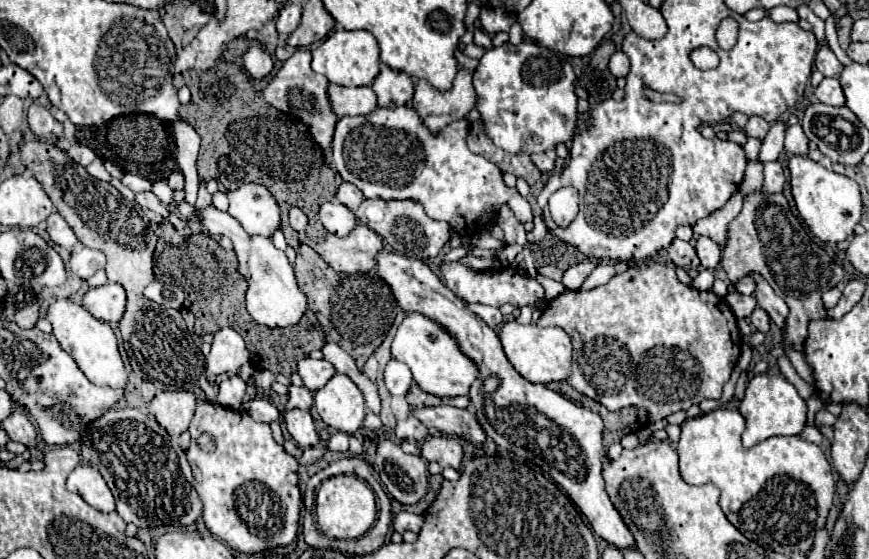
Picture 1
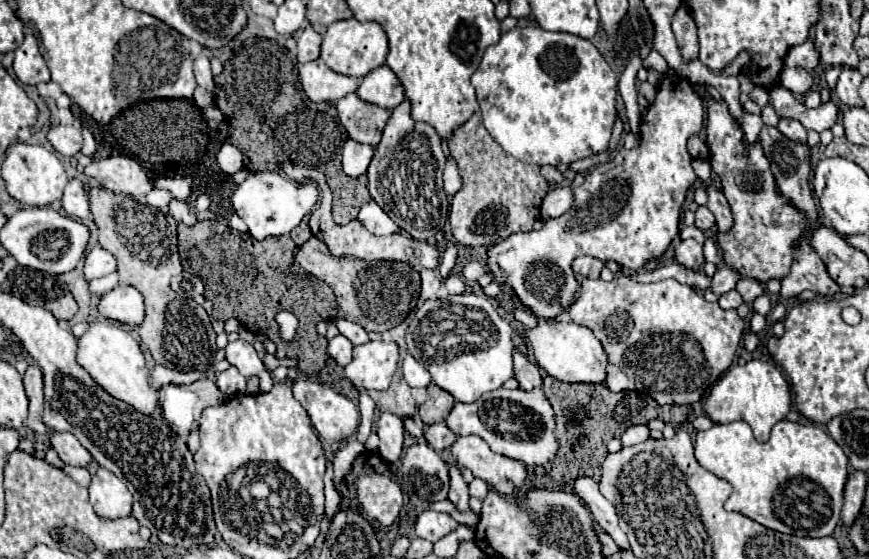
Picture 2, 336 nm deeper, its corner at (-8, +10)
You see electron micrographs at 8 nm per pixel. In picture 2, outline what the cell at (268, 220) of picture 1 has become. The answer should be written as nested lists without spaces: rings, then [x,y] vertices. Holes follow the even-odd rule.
[[[251,173],[241,185],[237,185],[231,203],[235,213],[247,223],[249,233],[257,241],[263,241],[265,237],[279,237],[291,233],[291,229],[295,229],[301,219],[313,211],[317,199],[319,191],[311,181],[297,183],[281,177],[279,173]]]

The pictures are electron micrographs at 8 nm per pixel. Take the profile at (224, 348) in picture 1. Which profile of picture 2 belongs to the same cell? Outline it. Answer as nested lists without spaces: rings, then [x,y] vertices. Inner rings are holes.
[[[237,339],[237,341],[231,341],[225,347],[225,351],[227,351],[225,359],[231,365],[235,365],[241,371],[241,375],[245,375],[245,377],[251,377],[251,375],[259,377],[259,383],[261,383],[261,391],[263,393],[267,393],[267,391],[273,389],[275,381],[271,377],[271,371],[265,369],[261,357],[257,355],[257,351],[255,351],[255,347],[251,343]]]

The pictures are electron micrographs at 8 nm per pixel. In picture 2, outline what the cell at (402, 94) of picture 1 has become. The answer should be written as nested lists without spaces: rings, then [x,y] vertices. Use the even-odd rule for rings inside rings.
[[[387,65],[373,69],[363,79],[363,83],[359,85],[359,89],[355,93],[363,101],[373,103],[383,109],[393,109],[405,99],[405,91],[403,91],[399,79],[395,77],[395,73]]]

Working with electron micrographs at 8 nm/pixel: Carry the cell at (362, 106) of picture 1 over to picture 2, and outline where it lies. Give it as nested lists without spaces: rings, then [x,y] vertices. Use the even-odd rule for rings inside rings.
[[[315,59],[311,63],[301,65],[299,81],[311,101],[329,101],[329,103],[335,103],[347,93],[353,93],[361,83],[361,79],[357,77],[347,77],[331,71],[323,63],[323,59]]]

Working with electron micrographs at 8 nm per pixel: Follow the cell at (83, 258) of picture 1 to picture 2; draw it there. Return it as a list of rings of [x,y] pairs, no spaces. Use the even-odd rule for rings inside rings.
[[[95,245],[85,257],[85,279],[91,281],[97,277],[105,277],[113,271],[117,271],[115,257],[109,251],[105,251],[103,247]]]

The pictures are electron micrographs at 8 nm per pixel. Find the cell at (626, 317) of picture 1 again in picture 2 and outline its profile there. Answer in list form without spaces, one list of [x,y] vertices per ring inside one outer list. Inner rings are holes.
[[[625,275],[609,283],[603,279],[583,279],[579,295],[569,307],[569,315],[575,323],[591,329],[603,343],[609,357],[607,387],[611,391],[643,391],[659,405],[693,405],[699,401],[701,395],[715,385],[719,375],[731,367],[745,329],[745,321],[735,309],[725,311],[717,303],[705,301],[703,295],[689,285],[681,285],[675,279],[645,285]]]

